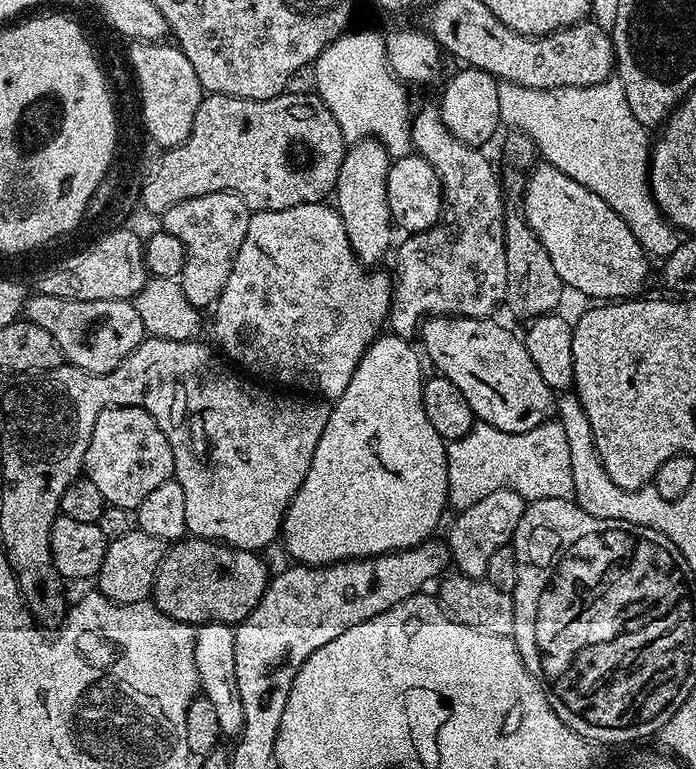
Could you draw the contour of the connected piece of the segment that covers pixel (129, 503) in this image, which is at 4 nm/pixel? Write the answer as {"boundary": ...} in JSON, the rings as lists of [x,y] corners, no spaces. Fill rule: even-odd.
{"boundary":[[[130,406],[101,410],[98,422],[94,422],[94,430],[90,434],[90,442],[84,455],[84,472],[86,479],[94,482],[94,486],[98,486],[105,505],[135,510],[142,502],[142,498],[150,494],[150,490],[155,490],[158,486],[162,486],[162,482],[173,479],[175,470],[176,459],[170,450],[170,442],[166,442],[166,434],[162,434],[158,422],[154,422],[154,418],[146,414],[146,410]]]}

